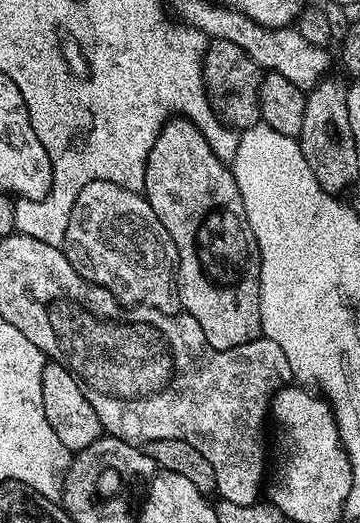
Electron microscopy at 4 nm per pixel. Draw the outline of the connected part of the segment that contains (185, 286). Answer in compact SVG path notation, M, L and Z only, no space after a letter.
M172 119L169 120L168 124L165 125L163 129L161 129L158 139L154 143L154 147L148 156L142 194L143 197L149 201L150 207L154 209L155 215L158 215L158 219L162 221L163 226L166 227L167 231L170 231L171 238L174 239L174 244L177 247L178 253L176 285L177 293L180 296L180 308L183 312L188 313L194 318L198 323L198 327L202 327L202 335L206 339L206 343L215 349L237 349L242 343L250 343L255 337L261 336L260 252L256 250L254 231L248 222L246 207L242 203L242 195L238 191L238 183L234 179L231 168L214 155L210 143L206 143L202 131L193 123L193 121Z

